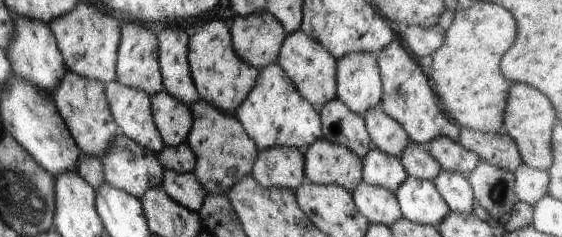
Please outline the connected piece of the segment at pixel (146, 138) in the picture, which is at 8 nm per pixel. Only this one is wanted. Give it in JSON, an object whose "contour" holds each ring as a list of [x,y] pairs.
{"contour":[[[117,79],[104,85],[105,95],[119,132],[158,154],[165,144],[153,121],[151,95],[145,90],[127,87]]]}

